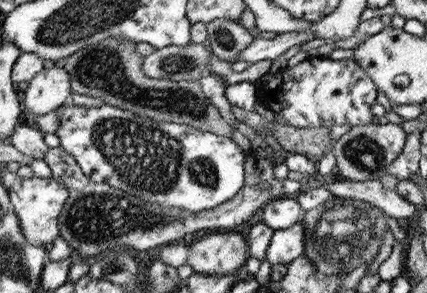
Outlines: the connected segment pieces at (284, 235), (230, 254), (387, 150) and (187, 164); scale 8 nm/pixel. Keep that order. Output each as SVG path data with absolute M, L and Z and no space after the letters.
M300 220L293 226L274 230L266 248L266 261L272 264L289 264L302 254L304 228Z
M215 232L191 243L186 263L197 274L235 274L249 257L246 238L240 233Z
M381 120L363 126L352 126L333 142L331 148L337 174L350 181L378 180L387 173L387 166L401 154L405 137L406 133L399 125Z
M61 105L58 127L54 130L59 147L73 157L73 161L87 178L109 185L150 203L179 207L189 213L206 211L229 200L242 187L245 152L229 138L200 131L174 122L154 121L128 110L109 106L99 107Z

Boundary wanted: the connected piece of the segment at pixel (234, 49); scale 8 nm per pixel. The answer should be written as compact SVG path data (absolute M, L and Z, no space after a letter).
M216 19L205 23L211 53L219 61L233 61L252 42L250 34L235 21Z

